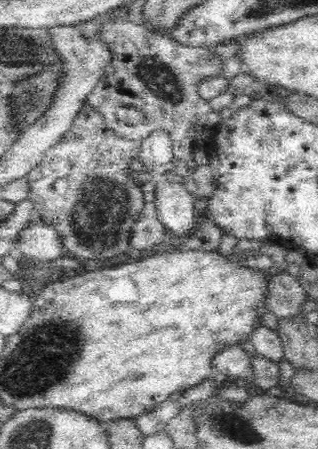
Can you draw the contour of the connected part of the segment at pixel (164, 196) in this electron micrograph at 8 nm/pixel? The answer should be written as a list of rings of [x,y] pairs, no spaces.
[[[167,180],[159,183],[154,191],[157,212],[170,235],[185,238],[203,216],[195,211],[195,197],[186,185]]]

